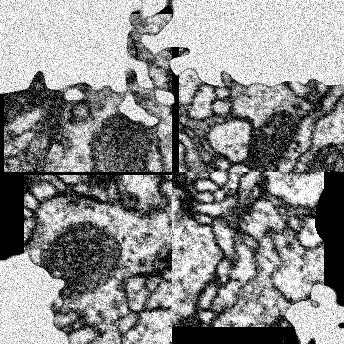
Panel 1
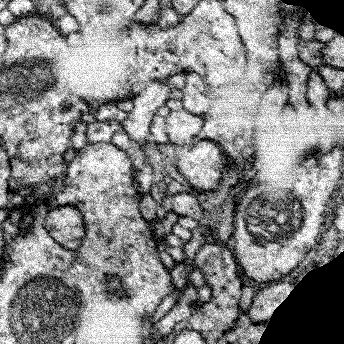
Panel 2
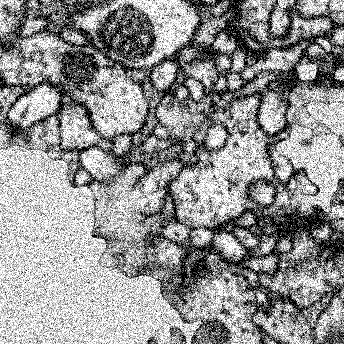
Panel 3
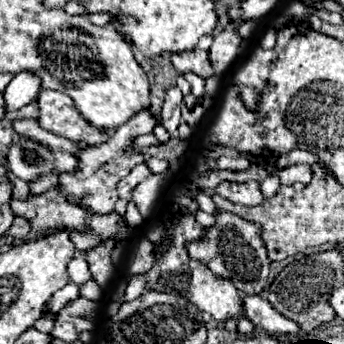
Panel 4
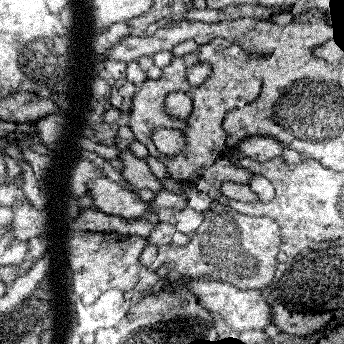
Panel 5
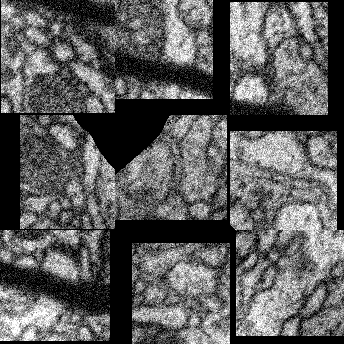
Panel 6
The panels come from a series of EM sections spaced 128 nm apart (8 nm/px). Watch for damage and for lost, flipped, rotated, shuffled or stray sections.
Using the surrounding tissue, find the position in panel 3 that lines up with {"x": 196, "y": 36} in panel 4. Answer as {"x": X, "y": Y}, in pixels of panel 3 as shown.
{"x": 194, "y": 36}

